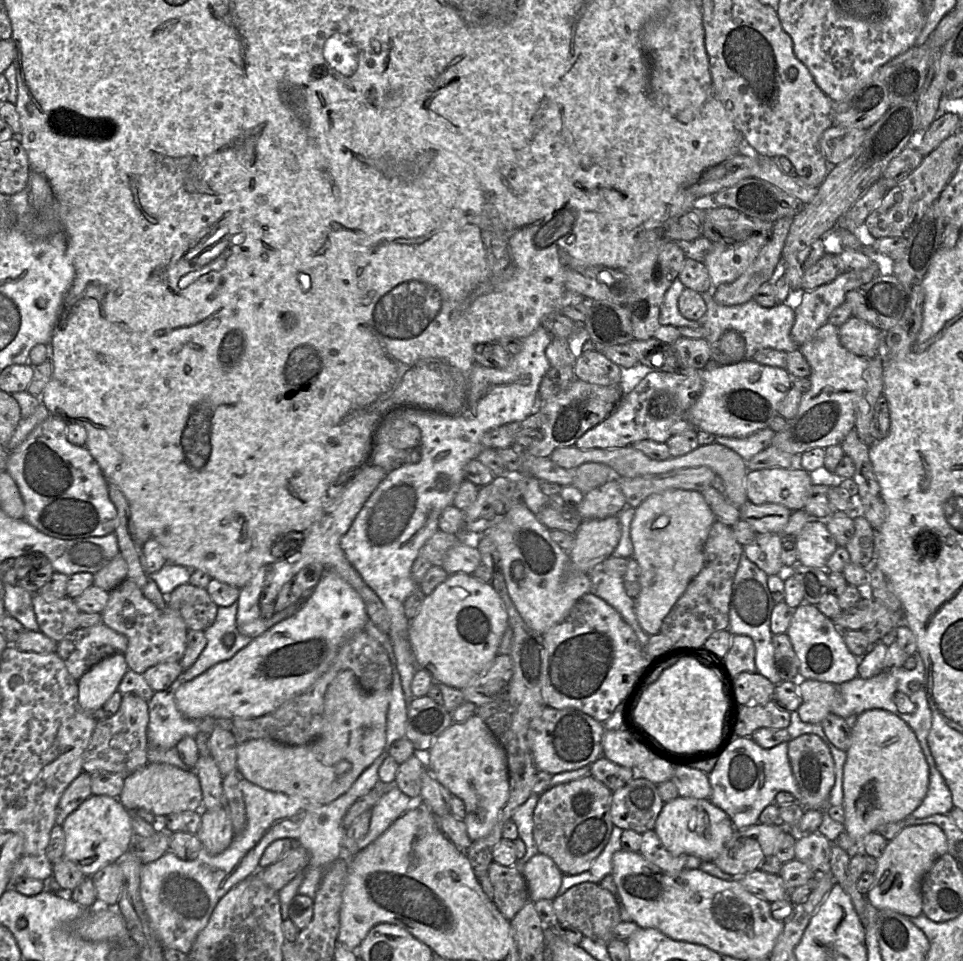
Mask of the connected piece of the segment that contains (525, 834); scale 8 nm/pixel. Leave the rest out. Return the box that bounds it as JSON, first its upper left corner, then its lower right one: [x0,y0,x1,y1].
[511,794,538,869]

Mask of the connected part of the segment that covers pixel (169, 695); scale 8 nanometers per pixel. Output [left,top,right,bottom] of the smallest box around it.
[147,678,232,749]

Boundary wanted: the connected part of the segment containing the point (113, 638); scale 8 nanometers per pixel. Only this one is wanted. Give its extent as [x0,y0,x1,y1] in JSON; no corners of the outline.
[56,622,128,680]

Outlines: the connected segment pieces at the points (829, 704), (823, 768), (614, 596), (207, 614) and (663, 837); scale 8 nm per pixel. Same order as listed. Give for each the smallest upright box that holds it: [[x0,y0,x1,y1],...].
[[797,679,840,724],[788,734,835,810],[588,564,650,647],[167,583,218,631],[654,796,735,862]]

